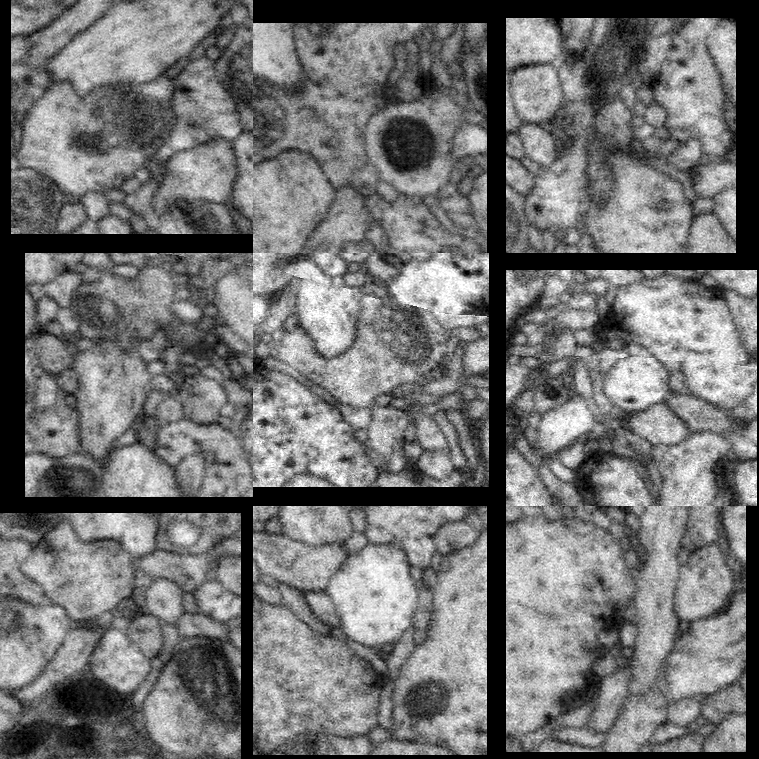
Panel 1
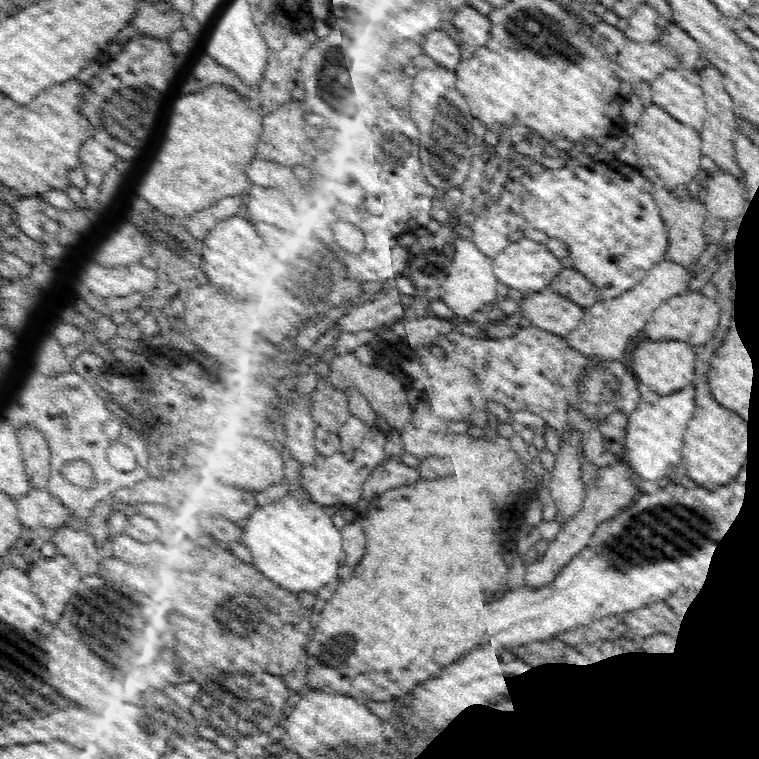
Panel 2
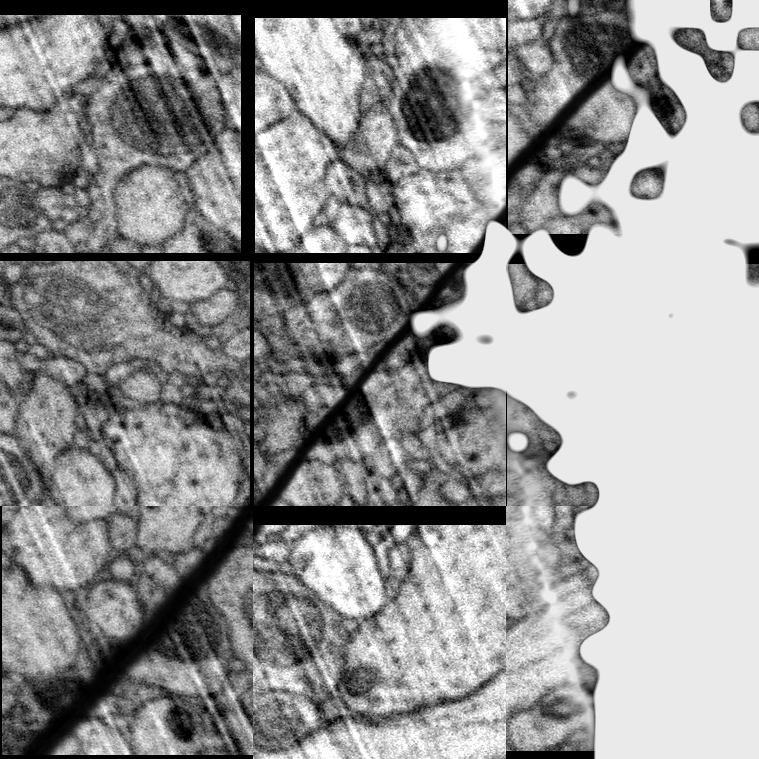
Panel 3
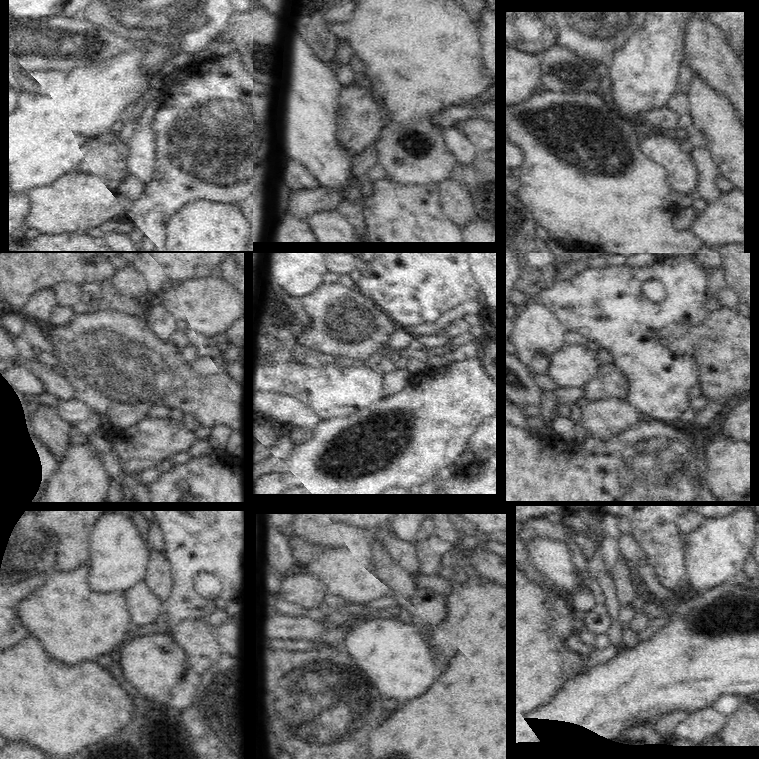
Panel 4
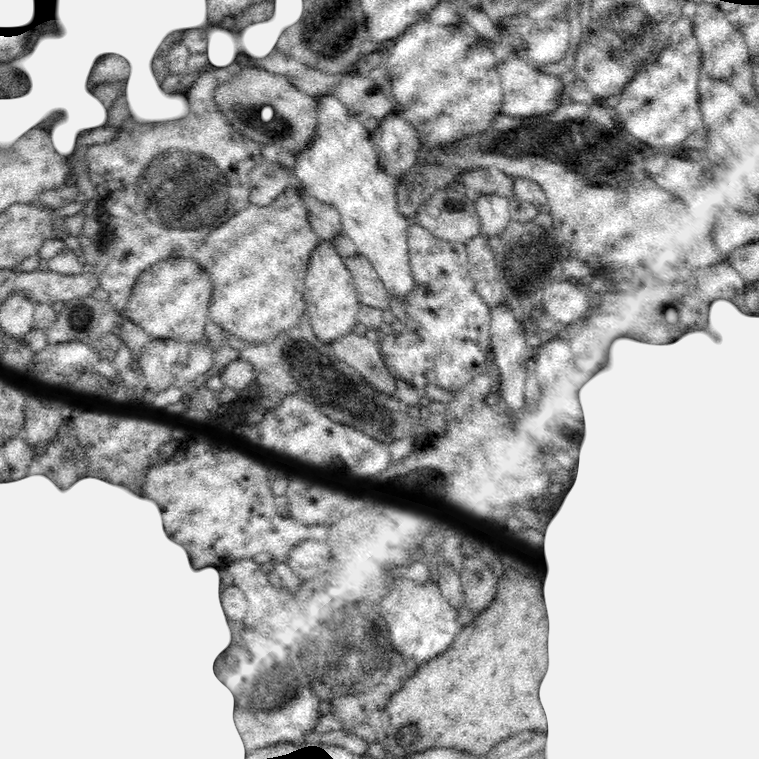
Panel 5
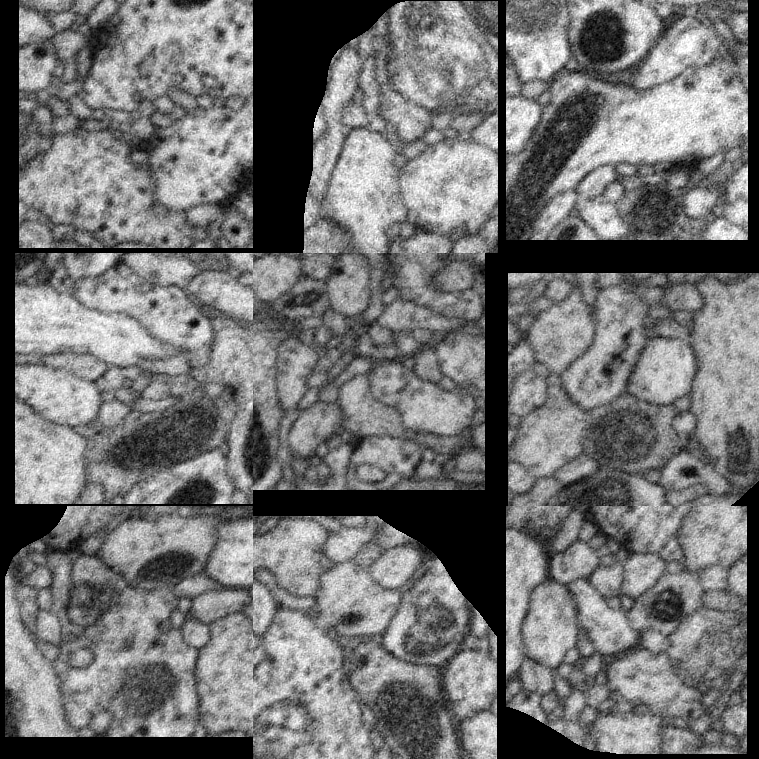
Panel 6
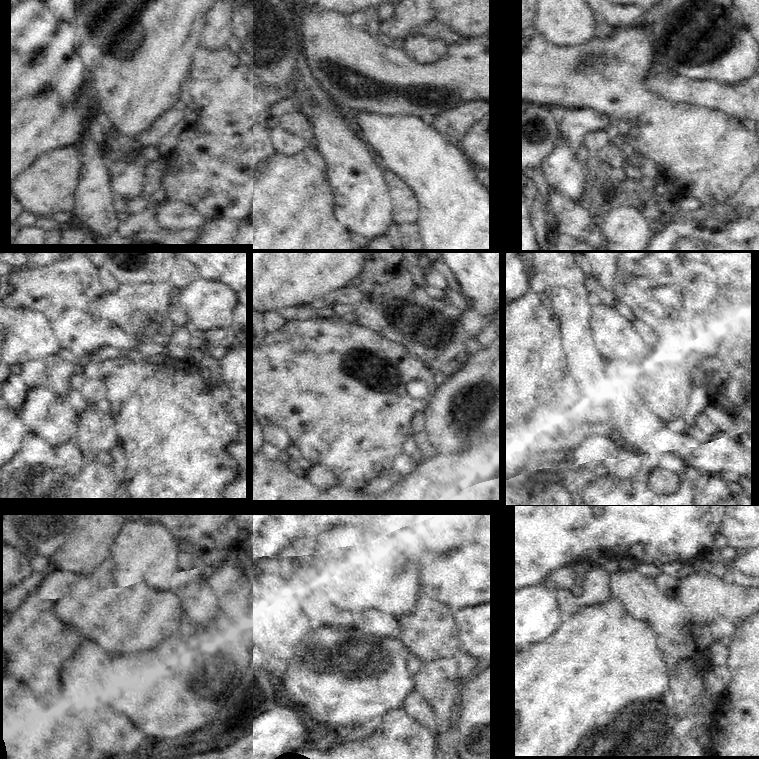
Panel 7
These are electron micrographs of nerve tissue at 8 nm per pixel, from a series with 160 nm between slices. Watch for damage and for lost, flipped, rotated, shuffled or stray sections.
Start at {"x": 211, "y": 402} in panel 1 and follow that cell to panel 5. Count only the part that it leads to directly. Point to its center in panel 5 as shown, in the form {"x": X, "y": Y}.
{"x": 120, "y": 434}

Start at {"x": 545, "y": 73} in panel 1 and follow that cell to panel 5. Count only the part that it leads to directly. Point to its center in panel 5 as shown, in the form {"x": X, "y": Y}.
{"x": 526, "y": 91}

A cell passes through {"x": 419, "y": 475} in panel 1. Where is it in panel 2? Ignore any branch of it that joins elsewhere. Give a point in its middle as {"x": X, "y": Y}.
{"x": 334, "y": 480}

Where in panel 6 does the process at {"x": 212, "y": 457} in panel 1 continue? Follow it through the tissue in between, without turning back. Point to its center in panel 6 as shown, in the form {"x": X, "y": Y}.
{"x": 203, "y": 158}

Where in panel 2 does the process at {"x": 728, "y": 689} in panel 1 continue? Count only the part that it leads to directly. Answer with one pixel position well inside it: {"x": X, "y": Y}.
{"x": 658, "y": 618}

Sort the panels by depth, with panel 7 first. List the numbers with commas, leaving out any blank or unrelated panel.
7, 6, 5, 4, 3, 2, 1

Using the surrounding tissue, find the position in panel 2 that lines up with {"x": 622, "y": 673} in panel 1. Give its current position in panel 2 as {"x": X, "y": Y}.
{"x": 535, "y": 573}

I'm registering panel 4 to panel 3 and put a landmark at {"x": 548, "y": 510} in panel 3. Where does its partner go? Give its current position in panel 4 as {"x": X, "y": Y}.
{"x": 606, "y": 582}

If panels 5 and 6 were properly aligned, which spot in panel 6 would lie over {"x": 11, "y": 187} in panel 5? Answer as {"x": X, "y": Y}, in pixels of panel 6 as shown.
{"x": 514, "y": 573}

